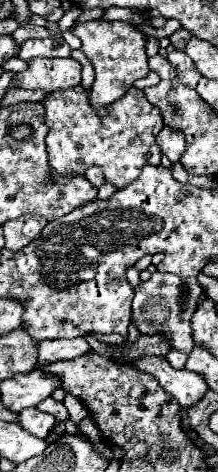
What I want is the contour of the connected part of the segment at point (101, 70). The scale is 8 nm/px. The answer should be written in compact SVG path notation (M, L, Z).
M85 21L73 27L73 35L81 39L81 51L95 67L95 81L89 93L89 103L99 111L99 115L107 115L107 107L121 99L135 83L149 73L147 55L145 55L145 35L137 31L131 23L123 21Z

